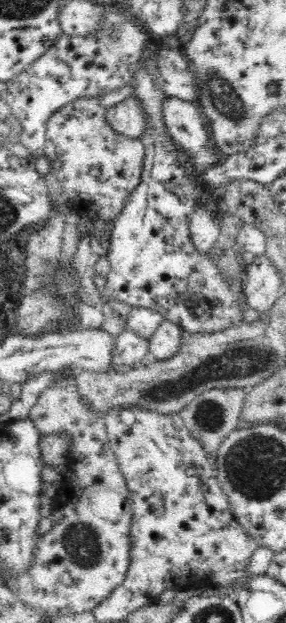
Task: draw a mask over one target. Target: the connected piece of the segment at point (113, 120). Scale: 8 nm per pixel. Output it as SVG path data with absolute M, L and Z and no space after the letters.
M131 96L107 109L107 123L121 135L140 139L146 128L146 113L141 102Z

